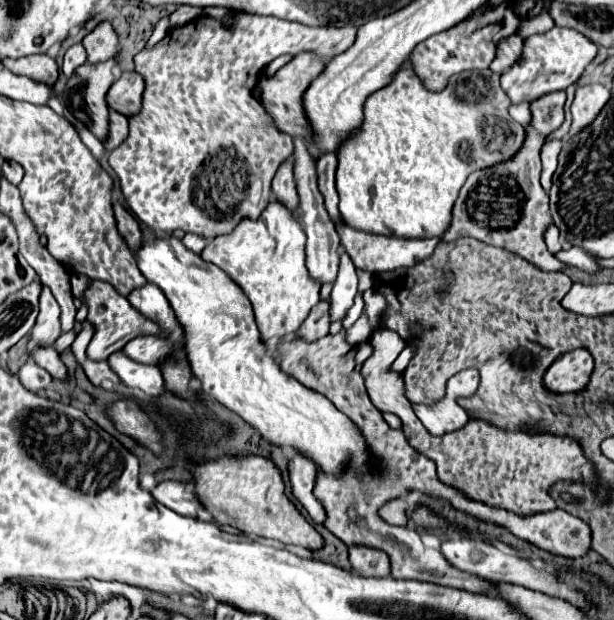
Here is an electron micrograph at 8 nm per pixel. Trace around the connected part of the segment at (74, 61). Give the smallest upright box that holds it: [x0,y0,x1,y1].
[54,43,86,93]

